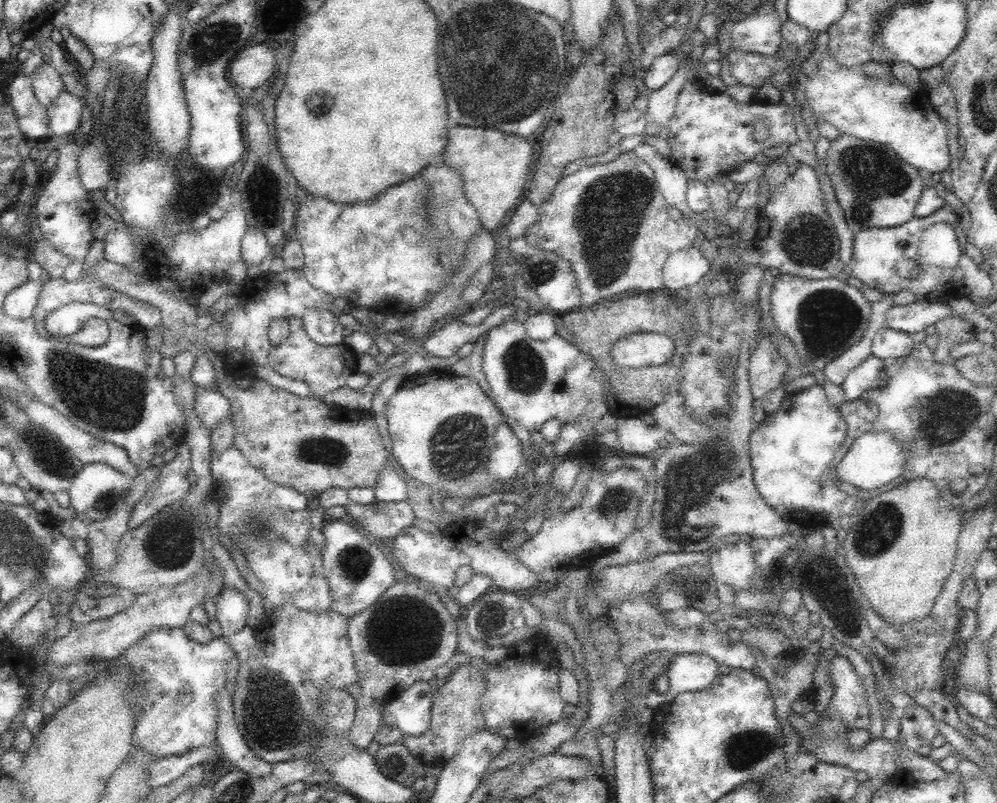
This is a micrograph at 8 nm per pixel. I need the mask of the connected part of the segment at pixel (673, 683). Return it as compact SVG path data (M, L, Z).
M678 654L673 655L670 667L666 673L669 678L669 688L664 695L651 692L647 697L647 705L651 709L670 703L676 696L684 692L704 690L712 684L715 676L719 675L714 658L706 654Z

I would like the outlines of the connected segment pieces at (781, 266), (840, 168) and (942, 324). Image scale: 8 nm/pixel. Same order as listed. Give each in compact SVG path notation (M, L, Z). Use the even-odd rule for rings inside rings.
M800 166L784 182L769 190L770 198L760 212L761 221L755 236L761 254L759 265L764 270L778 268L781 273L823 280L842 277L845 265L839 257L840 241L828 215L818 176L813 166Z
M842 133L823 156L828 162L827 175L854 235L864 228L900 226L914 217L926 182L919 170L900 159L891 147Z
M956 314L936 321L935 328L939 339L932 355L936 361L941 363L950 360L949 354L954 344L974 340L976 333L972 321Z

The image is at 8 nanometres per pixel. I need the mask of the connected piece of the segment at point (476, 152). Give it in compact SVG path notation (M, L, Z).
M456 122L452 125L448 131L448 145L445 147L445 150L439 155L438 160L443 162L448 169L452 169L456 175L460 175L460 179L464 181L464 193L466 193L466 198L468 199L468 203L472 204L472 207L479 213L479 218L482 224L482 227L488 231L500 230L503 226L503 223L506 221L508 213L510 210L514 209L516 206L516 202L518 202L518 198L524 193L524 184L526 184L526 180L528 179L530 165L532 164L532 155L533 155L533 146L530 146L530 142L532 140L526 140L524 138L520 138L520 136L506 134L505 132L499 130L492 130L492 128L474 128L474 126L464 126L458 124Z

